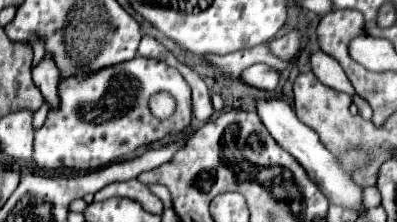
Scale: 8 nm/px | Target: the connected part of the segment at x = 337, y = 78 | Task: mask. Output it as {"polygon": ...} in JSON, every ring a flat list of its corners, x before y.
{"polygon":[[316,51,310,55,310,65,312,65,312,71,314,75,328,87,334,87,334,89,340,89,348,95,354,95,354,87,352,83,348,81,348,77,344,75,342,67,328,55,324,55,322,51]]}

